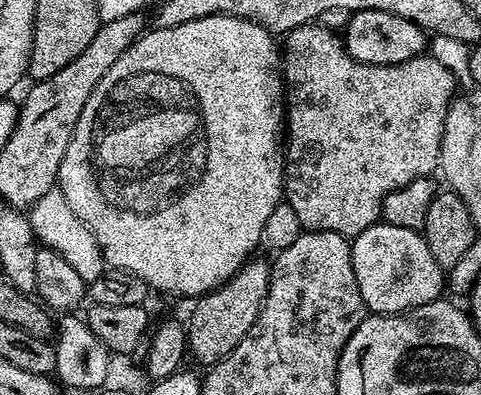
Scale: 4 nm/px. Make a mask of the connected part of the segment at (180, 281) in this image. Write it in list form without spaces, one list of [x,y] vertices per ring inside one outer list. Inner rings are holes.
[[[211,16],[210,18],[198,18],[194,22],[186,22],[186,26],[174,26],[173,28],[152,28],[145,31],[131,46],[123,52],[118,58],[118,62],[114,62],[114,66],[110,66],[110,70],[106,70],[106,78],[102,78],[102,82],[98,82],[98,86],[90,94],[90,98],[86,102],[86,106],[82,106],[82,114],[78,118],[78,122],[74,126],[74,134],[70,138],[70,146],[64,155],[64,161],[60,167],[58,177],[59,191],[63,192],[66,202],[70,206],[70,210],[74,210],[74,214],[78,214],[78,218],[87,226],[90,231],[95,234],[98,246],[104,255],[104,263],[108,268],[120,268],[123,272],[134,274],[138,278],[142,278],[142,282],[146,282],[149,289],[160,292],[169,292],[172,296],[192,296],[191,298],[199,298],[212,292],[215,288],[225,284],[227,280],[240,269],[241,266],[253,255],[252,252],[256,247],[261,247],[264,239],[264,227],[266,226],[266,218],[270,218],[270,213],[274,211],[274,206],[282,203],[282,193],[284,191],[284,157],[282,151],[282,129],[286,124],[286,85],[282,79],[282,52],[276,49],[277,37],[273,33],[267,32],[261,24],[256,24],[252,20],[243,20],[242,18],[234,18],[233,16]]]

